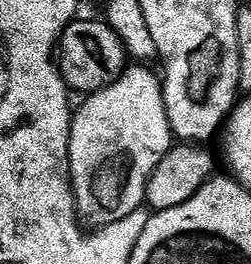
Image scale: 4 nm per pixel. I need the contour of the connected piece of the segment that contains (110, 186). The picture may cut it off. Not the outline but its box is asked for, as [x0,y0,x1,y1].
[70,63,175,230]

